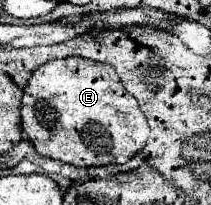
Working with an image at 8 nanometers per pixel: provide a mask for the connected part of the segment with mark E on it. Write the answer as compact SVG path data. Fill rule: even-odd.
M84 57L56 59L40 65L32 73L22 97L22 129L40 155L48 155L78 167L126 163L146 145L150 133L138 101L124 89L116 69L112 65L96 63Z

